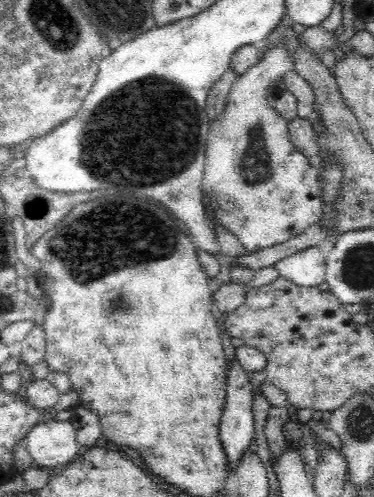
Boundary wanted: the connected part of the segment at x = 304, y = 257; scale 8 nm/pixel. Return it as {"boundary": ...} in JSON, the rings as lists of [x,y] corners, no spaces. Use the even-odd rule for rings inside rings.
{"boundary":[[[324,246],[306,248],[292,256],[284,257],[273,265],[279,276],[299,287],[317,287],[326,280]]]}

